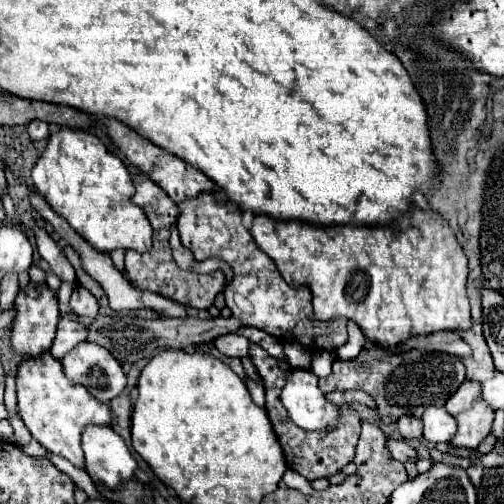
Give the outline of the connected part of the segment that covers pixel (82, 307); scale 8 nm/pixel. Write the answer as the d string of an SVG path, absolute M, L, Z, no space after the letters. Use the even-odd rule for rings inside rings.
M75 287L71 293L71 301L69 307L73 309L73 313L77 313L79 317L97 317L97 299L83 287Z

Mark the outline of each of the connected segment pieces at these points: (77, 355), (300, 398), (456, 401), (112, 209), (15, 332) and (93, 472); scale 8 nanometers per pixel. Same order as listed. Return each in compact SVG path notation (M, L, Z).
M79 343L61 359L61 363L67 379L87 387L89 393L103 403L121 395L127 385L125 373L115 357L95 343Z
M289 369L281 389L281 403L291 421L305 431L333 431L339 425L341 405L327 401L317 387L317 377L307 369Z
M465 381L445 403L445 409L457 421L457 433L449 441L453 447L479 449L485 437L491 433L495 413L481 399L481 385L477 381Z
M61 127L51 133L47 149L31 169L33 189L53 205L53 211L61 215L93 249L111 253L115 249L145 253L151 247L151 225L139 221L141 209L131 203L135 191L133 181L123 161L111 153L99 137Z
M29 285L25 291L19 291L15 299L15 311L17 315L11 325L11 349L23 359L37 357L49 351L55 339L55 327L59 323L59 307L57 307L55 293L47 285L41 285L41 287Z
M89 425L83 431L83 453L91 479L109 491L135 477L137 461L111 427Z

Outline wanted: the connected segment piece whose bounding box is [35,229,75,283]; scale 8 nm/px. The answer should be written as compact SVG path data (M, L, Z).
M35 229L35 237L37 237L37 249L39 255L49 263L51 271L63 281L63 283L75 283L75 271L73 267L67 263L63 249L47 235L45 229Z

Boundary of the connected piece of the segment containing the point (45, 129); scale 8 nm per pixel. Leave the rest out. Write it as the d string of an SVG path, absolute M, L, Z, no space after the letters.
M35 119L35 121L31 121L27 125L27 131L29 131L29 135L31 135L33 141L39 141L39 139L45 139L49 135L49 125Z

